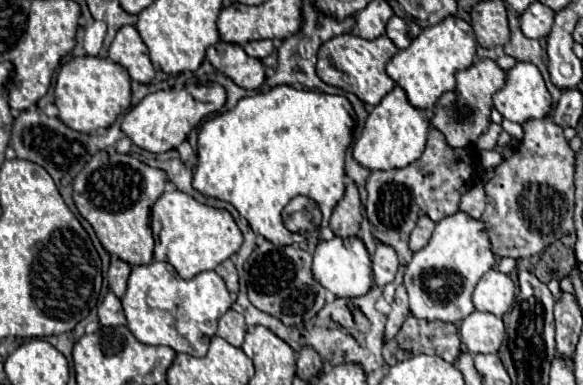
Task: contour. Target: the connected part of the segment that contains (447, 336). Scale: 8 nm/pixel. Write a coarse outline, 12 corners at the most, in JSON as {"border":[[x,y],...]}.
{"border":[[410,315],[386,343],[386,363],[418,353],[454,363],[460,337],[454,323]]}

